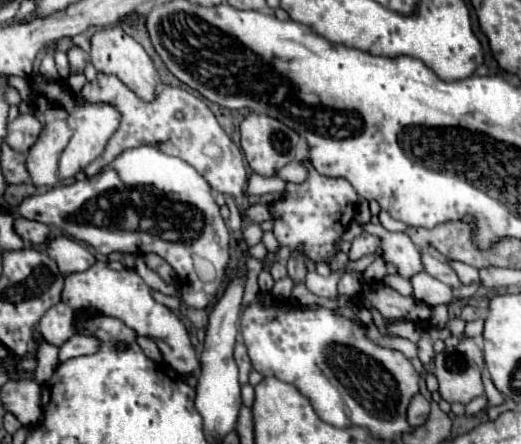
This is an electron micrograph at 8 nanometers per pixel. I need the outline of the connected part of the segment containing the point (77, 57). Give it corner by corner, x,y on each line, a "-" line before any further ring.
79,46
71,48
67,54
69,54
69,62
71,62
71,72
75,72
75,70
83,70
85,64
89,62
89,54
87,54
85,50
81,50

